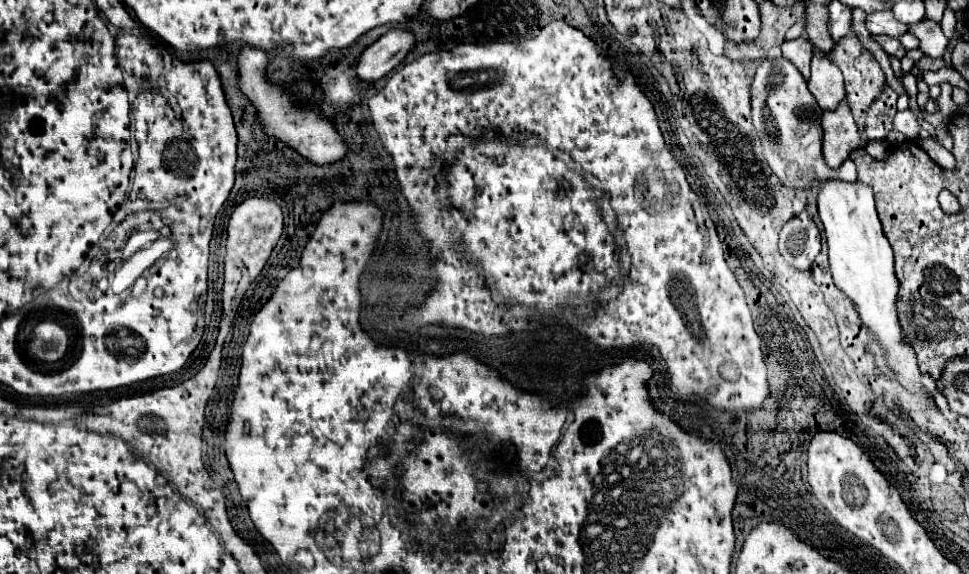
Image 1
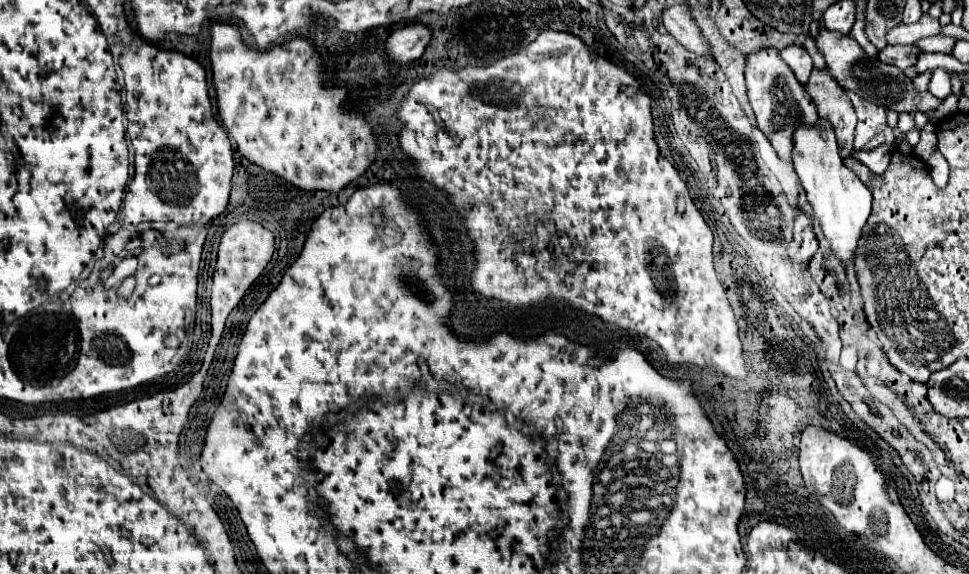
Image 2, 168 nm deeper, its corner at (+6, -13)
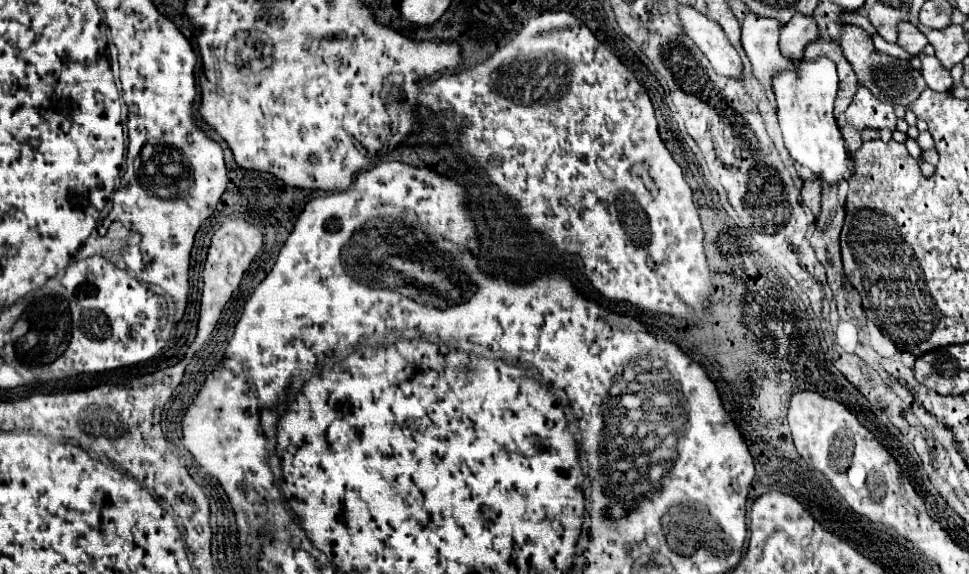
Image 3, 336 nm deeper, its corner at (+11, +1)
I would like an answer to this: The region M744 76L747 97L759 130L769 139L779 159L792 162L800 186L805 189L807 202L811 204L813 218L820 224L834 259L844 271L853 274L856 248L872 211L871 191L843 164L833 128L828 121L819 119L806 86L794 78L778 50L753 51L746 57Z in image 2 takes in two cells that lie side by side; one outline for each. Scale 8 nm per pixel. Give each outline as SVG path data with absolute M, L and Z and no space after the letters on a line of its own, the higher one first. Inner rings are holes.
M775 49L753 51L746 57L744 69L746 91L750 106L753 108L759 130L769 139L777 157L792 162L793 133L801 126L814 126L819 121L818 110L810 98L806 86L794 78L792 70L779 57Z
M819 119L812 127L798 127L793 133L793 142L792 164L800 186L805 189L807 202L811 204L813 218L820 224L834 259L844 271L853 274L856 248L872 211L872 193L861 179L843 164L838 142L828 121Z

